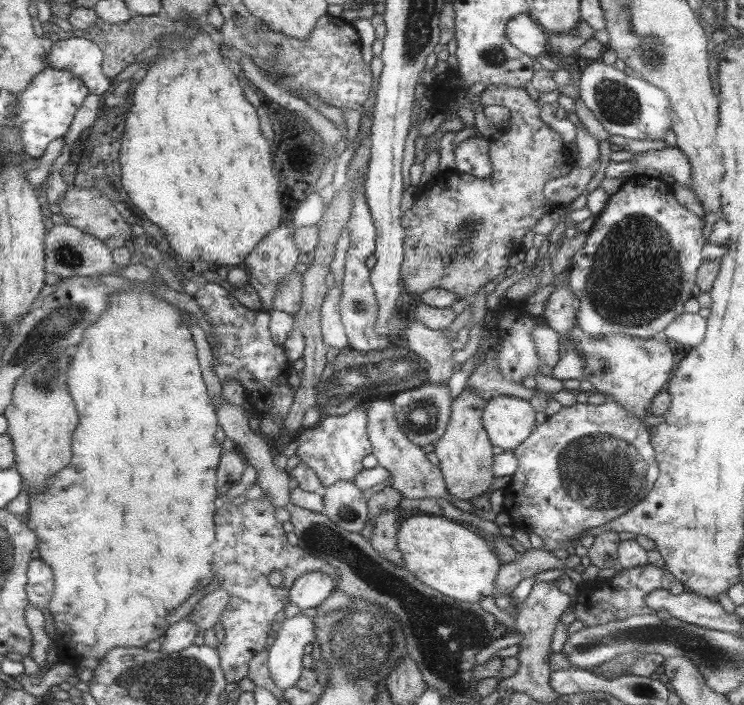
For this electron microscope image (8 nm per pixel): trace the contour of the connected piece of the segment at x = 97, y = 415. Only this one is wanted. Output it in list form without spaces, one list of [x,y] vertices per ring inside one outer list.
[[[128,282],[122,290],[109,294],[104,312],[99,318],[85,328],[81,342],[71,351],[68,365],[68,390],[77,410],[81,410],[81,426],[76,426],[72,436],[73,458],[67,468],[61,469],[47,479],[39,489],[31,487],[28,492],[29,530],[37,534],[39,559],[43,560],[53,572],[53,593],[47,604],[48,632],[59,647],[59,660],[73,664],[75,669],[86,668],[93,671],[109,650],[117,648],[142,648],[151,641],[160,640],[168,624],[167,616],[181,605],[195,590],[195,584],[209,576],[209,558],[213,532],[213,514],[215,514],[215,475],[219,464],[219,444],[213,438],[217,430],[215,412],[209,404],[205,384],[199,374],[199,364],[195,360],[195,346],[181,322],[179,310],[171,308],[160,297],[147,292],[141,283]]]

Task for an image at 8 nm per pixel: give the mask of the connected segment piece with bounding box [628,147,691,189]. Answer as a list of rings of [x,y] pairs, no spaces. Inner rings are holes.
[[[676,147],[638,153],[628,162],[637,174],[642,174],[646,168],[655,169],[671,176],[675,183],[690,189],[691,168],[687,158]]]

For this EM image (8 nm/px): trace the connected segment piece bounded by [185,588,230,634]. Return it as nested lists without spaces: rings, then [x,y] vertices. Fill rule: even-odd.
[[[218,588],[209,592],[197,602],[193,612],[189,612],[185,618],[192,620],[198,627],[198,633],[203,633],[204,629],[217,628],[217,624],[224,609],[230,602],[227,591]]]

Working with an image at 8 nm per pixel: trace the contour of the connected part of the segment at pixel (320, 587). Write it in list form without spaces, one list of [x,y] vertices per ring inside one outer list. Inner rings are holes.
[[[305,572],[293,581],[293,589],[289,589],[289,603],[293,603],[300,611],[317,607],[336,588],[336,582],[321,572]]]

